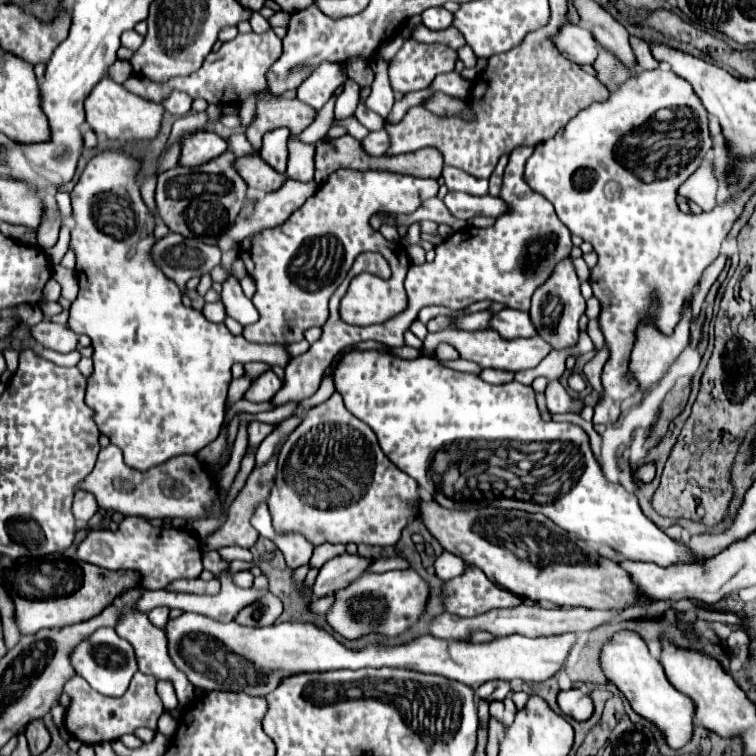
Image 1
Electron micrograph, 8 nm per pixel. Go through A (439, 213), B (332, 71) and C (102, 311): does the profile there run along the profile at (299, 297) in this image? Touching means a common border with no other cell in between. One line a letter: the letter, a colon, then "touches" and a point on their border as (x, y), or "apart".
A: touches (414, 211)
B: apart
C: touches (260, 343)

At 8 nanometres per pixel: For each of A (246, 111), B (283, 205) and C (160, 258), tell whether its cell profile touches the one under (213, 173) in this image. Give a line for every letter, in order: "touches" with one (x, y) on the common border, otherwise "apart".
A: apart
B: touches (227, 229)
C: touches (192, 237)

